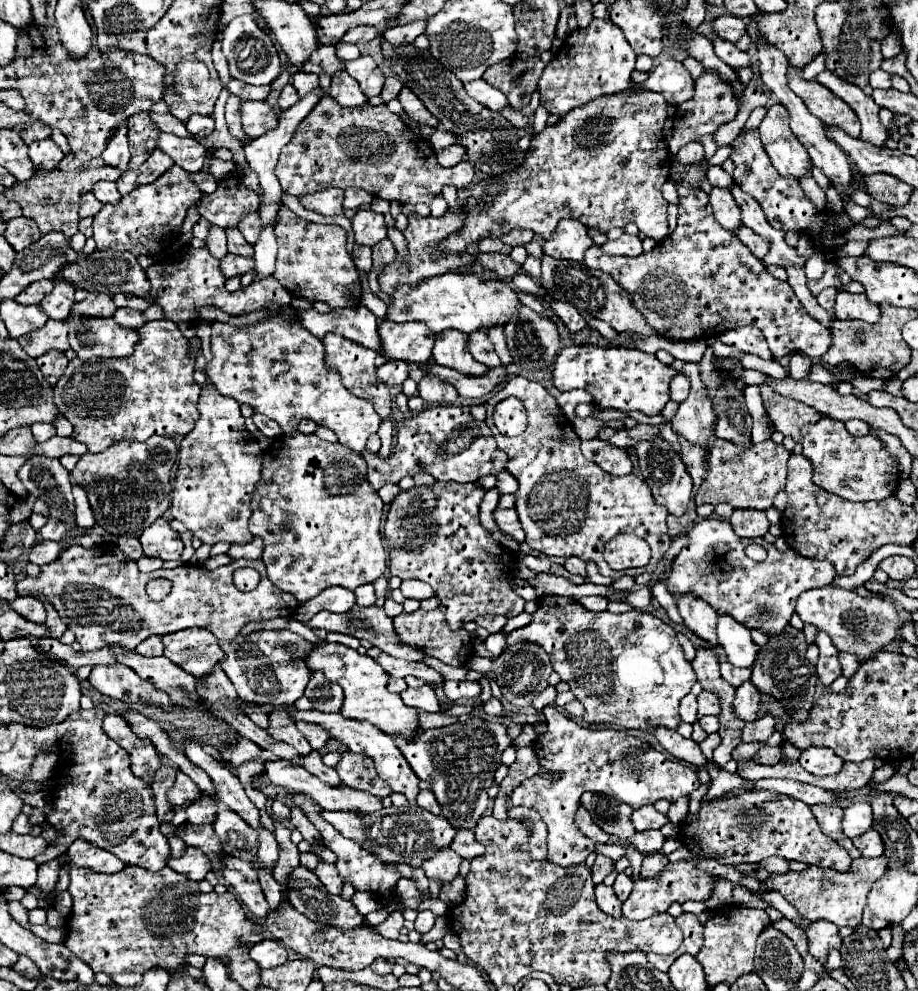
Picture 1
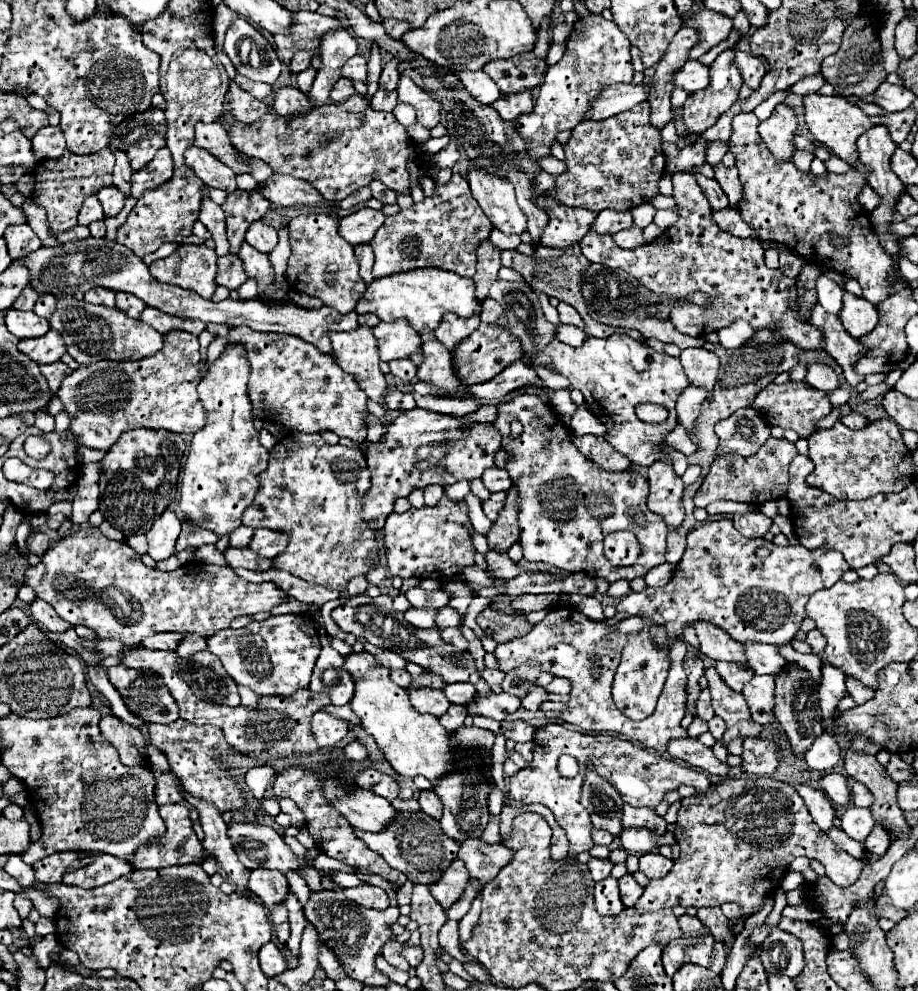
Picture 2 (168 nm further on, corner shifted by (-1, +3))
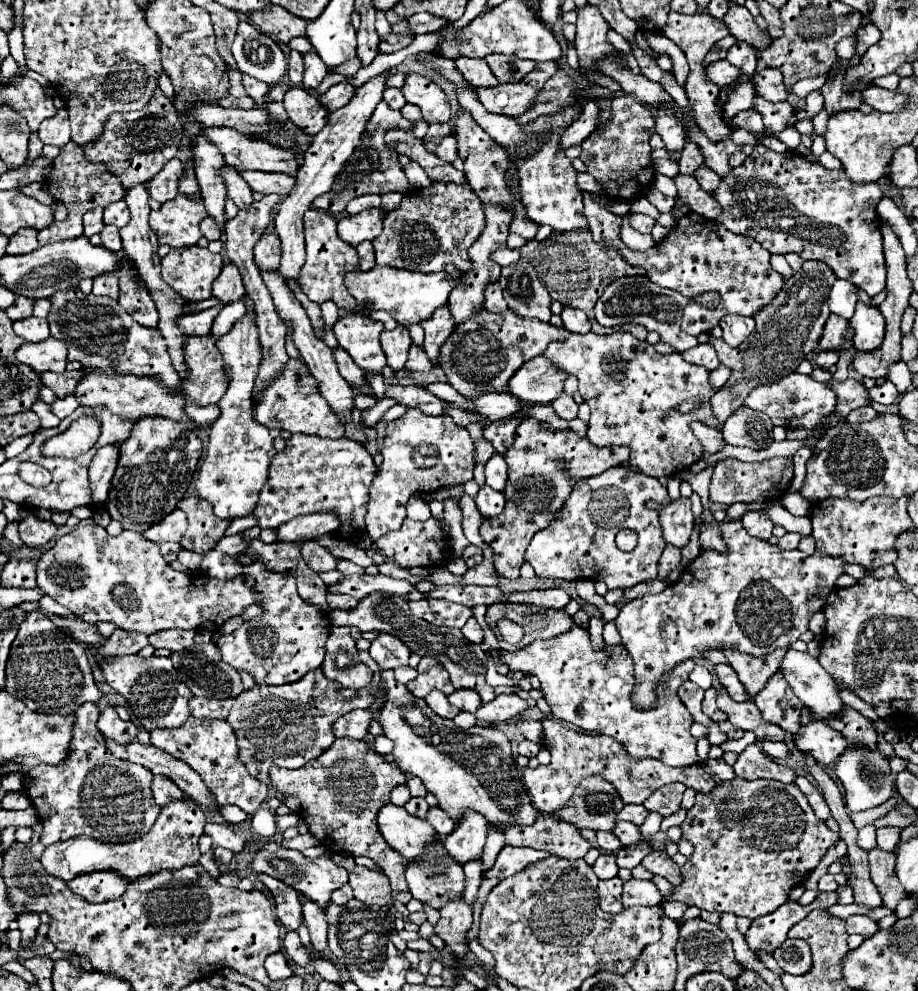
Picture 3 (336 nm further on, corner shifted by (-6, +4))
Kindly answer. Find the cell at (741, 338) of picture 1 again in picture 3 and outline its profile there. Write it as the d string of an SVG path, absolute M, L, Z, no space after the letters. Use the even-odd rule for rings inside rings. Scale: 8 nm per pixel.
M727 315L719 325L723 329L723 339L731 347L739 347L755 327L753 317L743 317L743 315Z

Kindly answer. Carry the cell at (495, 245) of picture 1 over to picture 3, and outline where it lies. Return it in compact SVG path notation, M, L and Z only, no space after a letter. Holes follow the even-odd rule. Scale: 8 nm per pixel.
M513 219L509 225L509 233L521 235L523 239L533 239L537 233L537 225L531 223L531 219Z

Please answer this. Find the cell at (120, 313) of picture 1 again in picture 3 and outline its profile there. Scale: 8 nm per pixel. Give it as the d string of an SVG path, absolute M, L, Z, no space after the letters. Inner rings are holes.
M219 305L205 309L201 313L187 313L187 315L179 315L177 317L177 327L185 333L185 335L199 335L199 337L207 337L211 333L211 325L213 319L219 313Z

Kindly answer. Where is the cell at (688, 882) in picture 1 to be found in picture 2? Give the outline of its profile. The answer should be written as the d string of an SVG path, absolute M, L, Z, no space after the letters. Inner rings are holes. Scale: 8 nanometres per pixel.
M770 776L726 778L706 794L682 798L674 838L682 848L680 858L664 878L650 880L634 910L656 912L676 904L702 908L736 902L742 910L742 918L748 918L776 892L764 890L764 884L776 886L790 862L798 856L822 862L828 878L838 886L854 884L864 868L862 860L840 850L828 834L810 820L810 812L806 812L806 804L794 786Z

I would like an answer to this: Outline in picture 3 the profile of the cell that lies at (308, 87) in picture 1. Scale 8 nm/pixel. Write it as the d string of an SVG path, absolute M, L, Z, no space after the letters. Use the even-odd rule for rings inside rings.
M307 53L303 55L305 61L305 77L303 77L303 85L307 89L317 89L323 81L323 77L327 75L327 67L321 63L317 53Z

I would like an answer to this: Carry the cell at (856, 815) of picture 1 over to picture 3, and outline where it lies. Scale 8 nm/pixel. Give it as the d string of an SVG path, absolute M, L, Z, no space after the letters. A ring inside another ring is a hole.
M865 825L865 827L861 827L859 833L857 833L857 845L863 847L865 851L873 849L873 847L875 847L875 831L877 831L875 825Z

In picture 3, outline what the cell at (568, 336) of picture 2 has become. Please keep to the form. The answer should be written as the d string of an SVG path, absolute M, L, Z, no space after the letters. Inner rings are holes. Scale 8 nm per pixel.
M483 309L481 315L475 315L475 319L463 323L463 327L455 327L447 343L441 347L439 365L445 371L449 383L463 397L475 397L491 391L501 393L507 389L507 379L511 379L511 375L527 359L541 355L551 341L563 341L569 335L571 331L565 327L555 327L535 319L523 319L511 313L511 309L503 313L489 313Z

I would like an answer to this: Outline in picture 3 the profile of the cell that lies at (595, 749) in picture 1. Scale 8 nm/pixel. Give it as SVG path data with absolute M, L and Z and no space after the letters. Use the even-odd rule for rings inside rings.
M543 719L543 745L551 753L551 763L545 767L524 768L522 781L531 797L533 807L545 813L563 809L573 797L583 777L589 777L589 775L601 775L603 779L611 781L615 789L619 789L623 803L643 803L659 787L673 781L681 781L683 785L693 787L697 793L711 793L715 787L713 777L701 765L671 769L657 759L635 759L625 751L619 741L607 735L571 731L555 719Z

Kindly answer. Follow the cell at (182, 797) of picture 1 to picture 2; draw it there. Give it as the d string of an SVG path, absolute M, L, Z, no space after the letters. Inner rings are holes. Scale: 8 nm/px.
M172 772L162 774L156 778L156 786L154 786L154 800L158 806L162 804L174 804L174 802L182 802L182 790L178 786L178 780Z

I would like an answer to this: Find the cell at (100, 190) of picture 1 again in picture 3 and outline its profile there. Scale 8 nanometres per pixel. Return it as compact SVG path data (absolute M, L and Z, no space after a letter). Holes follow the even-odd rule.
M121 199L121 201L115 201L115 203L109 203L103 211L103 219L105 219L105 225L115 225L115 227L125 227L129 223L129 211L127 211L127 203Z

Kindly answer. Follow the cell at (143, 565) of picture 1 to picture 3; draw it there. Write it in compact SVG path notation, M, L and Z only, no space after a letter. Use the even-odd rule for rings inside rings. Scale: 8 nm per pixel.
M181 549L181 551L179 551L179 557L177 557L177 561L179 561L183 567L187 567L187 569L195 571L195 569L199 569L199 563L201 563L201 555L199 555L199 553L195 553L195 551L187 551L187 549Z

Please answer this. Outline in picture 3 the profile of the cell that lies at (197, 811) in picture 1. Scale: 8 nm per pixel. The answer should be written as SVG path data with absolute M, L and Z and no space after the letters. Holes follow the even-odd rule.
M189 717L187 723L179 729L155 729L151 731L151 745L167 751L175 759L185 761L191 769L195 769L203 783L215 791L215 799L219 805L237 805L247 815L253 815L263 801L267 799L267 785L249 775L245 763L239 759L237 737L231 727L217 719L195 719Z

